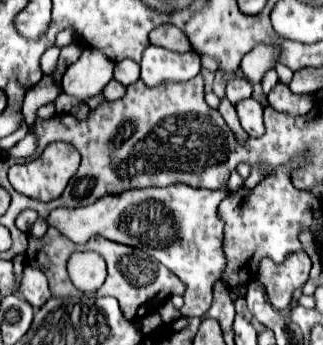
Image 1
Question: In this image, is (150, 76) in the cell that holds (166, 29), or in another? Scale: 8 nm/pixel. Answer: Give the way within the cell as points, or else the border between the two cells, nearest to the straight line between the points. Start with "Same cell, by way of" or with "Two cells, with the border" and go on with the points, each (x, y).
Two cells, with the border (150, 45), (160, 46), (161, 48), (166, 48), (167, 50), (171, 50), (171, 52), (178, 52), (179, 54), (193, 52)

